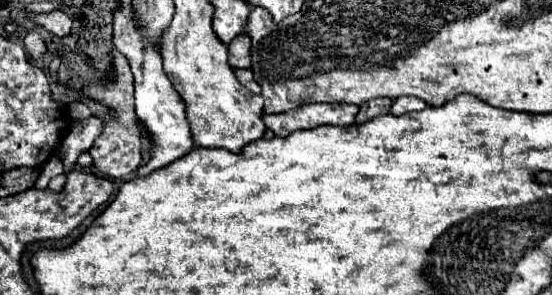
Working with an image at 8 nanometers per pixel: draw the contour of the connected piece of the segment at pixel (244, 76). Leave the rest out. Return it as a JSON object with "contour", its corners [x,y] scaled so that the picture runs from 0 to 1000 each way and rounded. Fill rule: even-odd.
{"contour":[[[429,234],[426,254],[429,254],[429,268],[433,268],[437,288],[444,288],[447,302],[455,302],[458,315],[473,315],[473,295],[466,288],[466,275],[458,268],[458,247],[451,234]]]}

